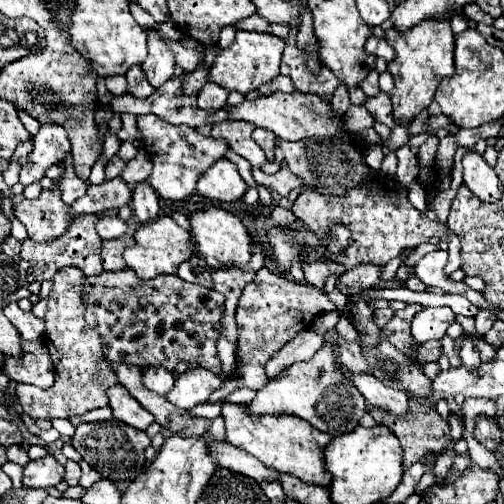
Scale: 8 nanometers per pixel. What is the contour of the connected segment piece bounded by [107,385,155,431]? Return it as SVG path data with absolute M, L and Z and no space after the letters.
M123 385L109 387L107 395L109 395L109 405L113 409L113 417L117 421L123 421L141 431L145 431L155 421L155 417L139 401L135 401L135 397L129 397L129 393L125 393Z

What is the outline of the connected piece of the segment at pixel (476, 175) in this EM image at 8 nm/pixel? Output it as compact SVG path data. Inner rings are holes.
M473 149L463 155L463 179L473 195L477 195L481 201L493 203L503 193L503 185L495 175L493 167L489 167L483 155Z

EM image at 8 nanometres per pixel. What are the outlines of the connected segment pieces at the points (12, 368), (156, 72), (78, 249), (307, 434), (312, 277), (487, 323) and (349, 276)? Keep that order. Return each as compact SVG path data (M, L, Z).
M21 341L23 343L23 357L13 359L7 357L3 365L3 373L15 383L29 383L39 389L47 389L55 381L53 361L47 351L45 341Z
M155 27L147 29L147 43L149 43L149 55L141 67L151 85L161 87L167 79L175 75L175 57L167 41L159 35Z
M85 215L85 217L77 217L77 221L73 221L73 225L69 227L69 231L75 231L67 243L65 243L65 233L53 241L43 241L43 243L35 243L35 241L27 238L22 242L19 257L29 261L31 265L31 273L35 275L35 281L42 282L43 279L51 279L57 269L67 265L77 265L79 269L83 269L87 275L101 275L103 273L103 265L101 265L101 249L103 249L103 239L97 235L95 231L97 225L97 217L95 215Z
M225 403L221 415L225 417L227 427L227 441L249 455L257 457L265 467L293 475L305 483L327 487L331 483L331 473L325 469L323 451L331 443L333 437L329 433L323 433L303 421L301 417L293 415L277 415L277 417L253 417L251 413L245 413L241 405Z
M301 259L301 261L303 262L301 265L305 280L319 289L324 288L328 277L333 273L332 271L338 271L338 274L344 274L347 271L345 266L337 263L307 263L304 259Z
M480 309L474 319L477 333L484 335L489 331L489 329L491 329L493 323L499 318L489 310Z
M359 263L353 269L349 269L345 277L341 277L341 281L337 281L337 289L345 293L345 287L349 287L349 291L357 291L357 287L365 287L365 289L375 287L383 281L381 271L383 271L383 265Z

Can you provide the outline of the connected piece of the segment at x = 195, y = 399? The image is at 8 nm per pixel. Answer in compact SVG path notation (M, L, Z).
M189 367L183 375L179 375L173 393L169 393L169 401L179 409L193 409L199 403L209 401L211 393L223 387L223 377L211 373L203 367Z

